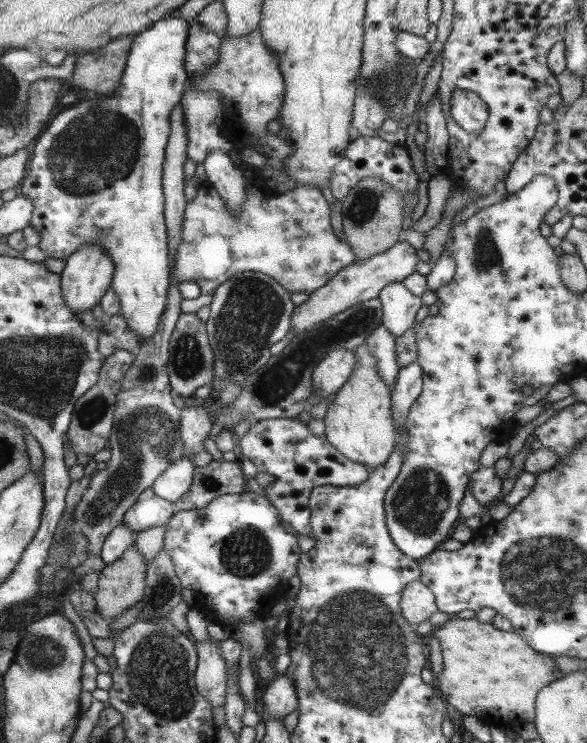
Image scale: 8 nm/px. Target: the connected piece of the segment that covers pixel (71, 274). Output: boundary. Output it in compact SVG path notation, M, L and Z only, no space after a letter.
M95 244L81 246L65 259L65 265L59 274L59 286L64 302L74 312L74 316L98 304L100 298L111 288L113 273L114 262L105 250L97 248Z

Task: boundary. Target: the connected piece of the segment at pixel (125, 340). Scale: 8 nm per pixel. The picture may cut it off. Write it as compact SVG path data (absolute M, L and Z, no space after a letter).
M118 315L106 317L102 333L98 336L98 351L102 358L112 355L116 350L123 349L133 352L139 348L140 340L128 329L127 323Z

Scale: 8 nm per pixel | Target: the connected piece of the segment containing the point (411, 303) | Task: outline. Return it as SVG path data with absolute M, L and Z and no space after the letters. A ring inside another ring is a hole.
M392 282L380 290L381 322L392 336L401 336L415 323L415 312L424 304L400 282Z

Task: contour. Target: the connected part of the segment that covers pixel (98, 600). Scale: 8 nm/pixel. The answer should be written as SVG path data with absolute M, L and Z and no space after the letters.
M132 544L122 555L111 564L105 565L97 578L97 592L93 594L96 612L99 616L110 622L121 612L140 602L145 591L145 571L147 563L140 555L139 550Z

